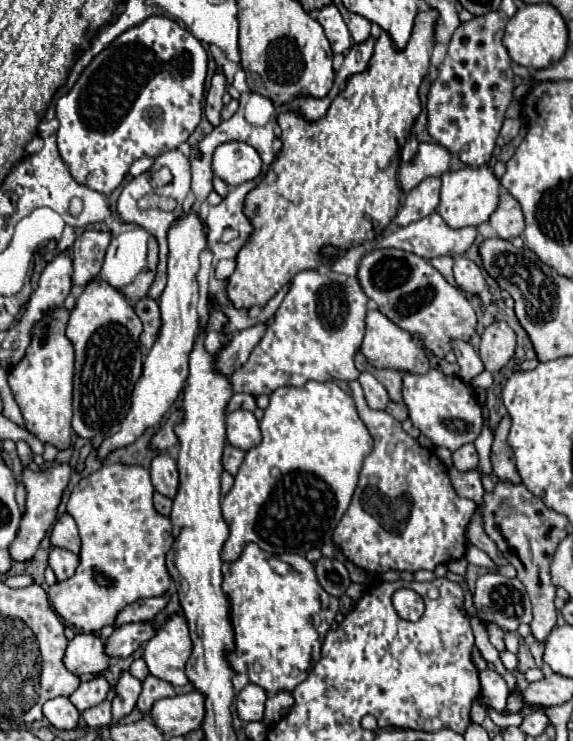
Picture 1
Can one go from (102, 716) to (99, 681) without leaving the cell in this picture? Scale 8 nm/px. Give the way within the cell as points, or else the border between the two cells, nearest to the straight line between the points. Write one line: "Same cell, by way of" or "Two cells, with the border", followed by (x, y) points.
Two cells, with the border (81, 713), (107, 700)

